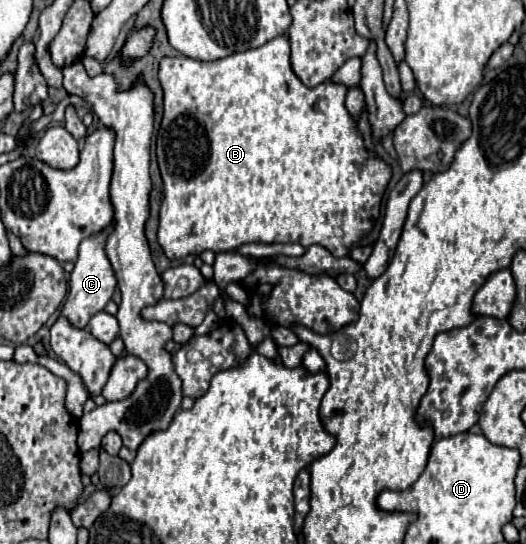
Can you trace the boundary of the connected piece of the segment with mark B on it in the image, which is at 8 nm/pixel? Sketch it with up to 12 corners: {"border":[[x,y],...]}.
{"border":[[289,37],[163,57],[169,259],[345,257],[391,165]]}

